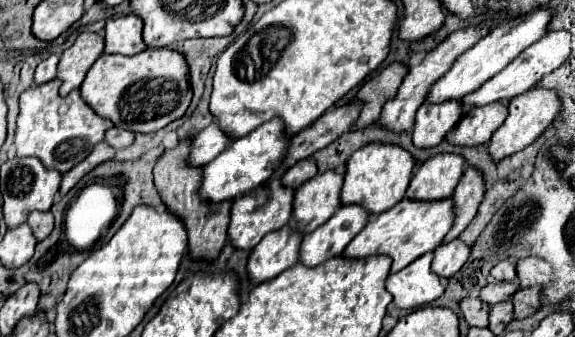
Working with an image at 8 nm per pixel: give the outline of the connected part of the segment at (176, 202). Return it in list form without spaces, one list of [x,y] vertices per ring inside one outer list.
[[[192,136],[180,140],[176,148],[166,150],[154,168],[154,184],[162,196],[162,202],[176,212],[186,228],[188,228],[188,248],[194,258],[216,258],[220,248],[228,240],[228,220],[232,200],[224,200],[224,204],[208,204],[208,200],[200,198],[200,184],[202,184],[202,166],[190,166],[188,156],[192,148]]]

